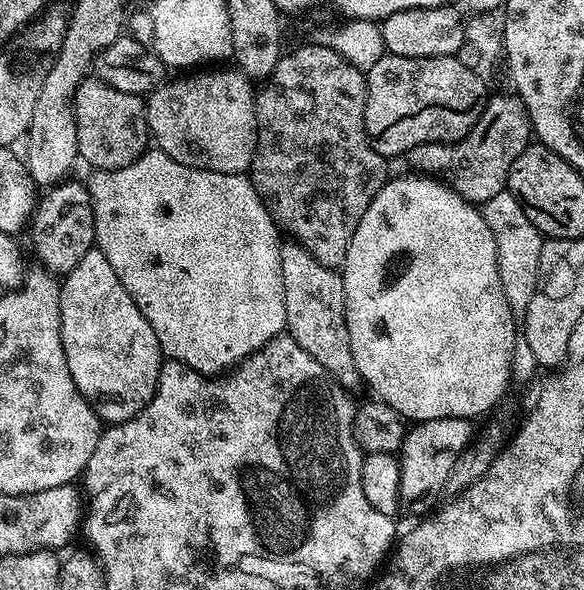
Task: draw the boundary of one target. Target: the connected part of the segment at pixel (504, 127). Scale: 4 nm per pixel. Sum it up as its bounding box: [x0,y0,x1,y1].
[407,95,531,206]

